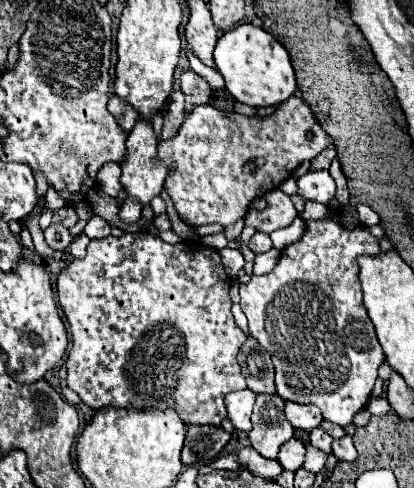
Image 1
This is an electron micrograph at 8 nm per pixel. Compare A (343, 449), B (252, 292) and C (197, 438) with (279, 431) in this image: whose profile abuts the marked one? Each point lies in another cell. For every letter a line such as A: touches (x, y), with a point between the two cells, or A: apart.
A: apart
B: touches (280, 397)
C: apart

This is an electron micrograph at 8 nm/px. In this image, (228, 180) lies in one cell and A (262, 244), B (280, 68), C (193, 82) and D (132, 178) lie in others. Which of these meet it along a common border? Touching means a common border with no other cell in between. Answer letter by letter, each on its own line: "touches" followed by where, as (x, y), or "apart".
A: apart
B: touches (286, 100)
C: touches (196, 106)
D: touches (159, 156)

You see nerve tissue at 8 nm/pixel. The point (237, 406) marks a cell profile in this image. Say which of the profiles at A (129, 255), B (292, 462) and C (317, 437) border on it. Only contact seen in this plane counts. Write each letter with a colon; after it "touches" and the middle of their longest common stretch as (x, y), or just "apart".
A: touches (225, 397)
B: apart
C: apart

